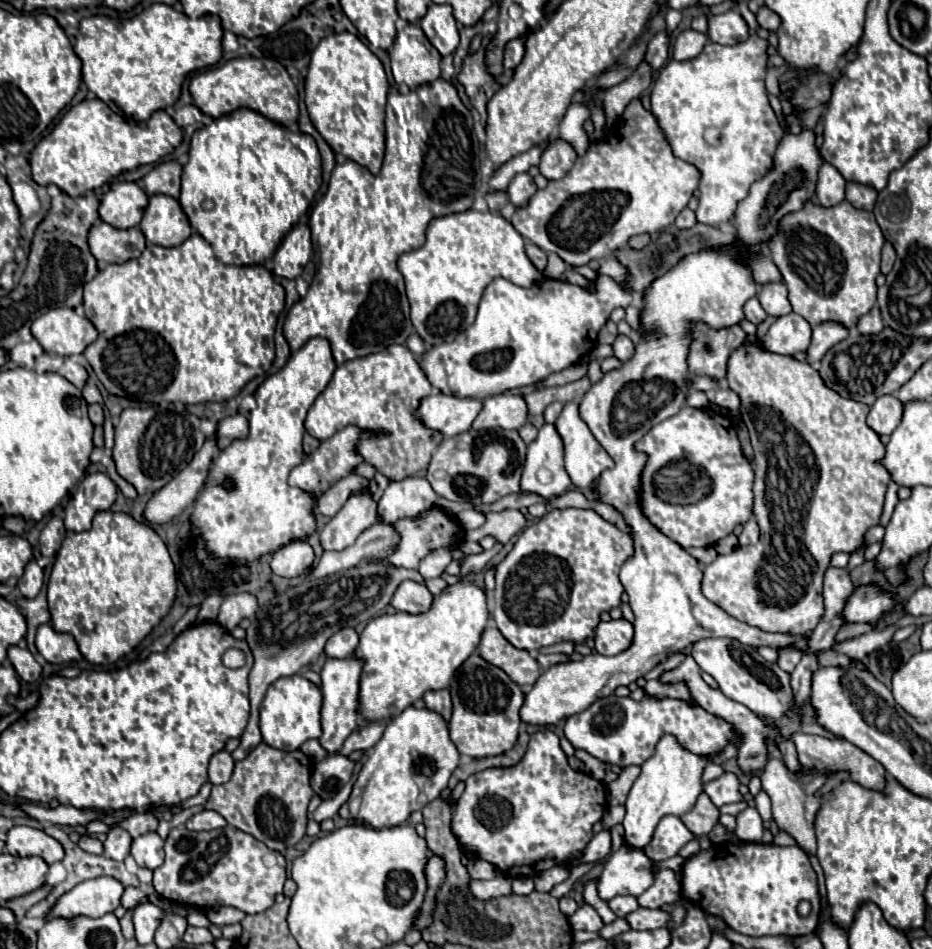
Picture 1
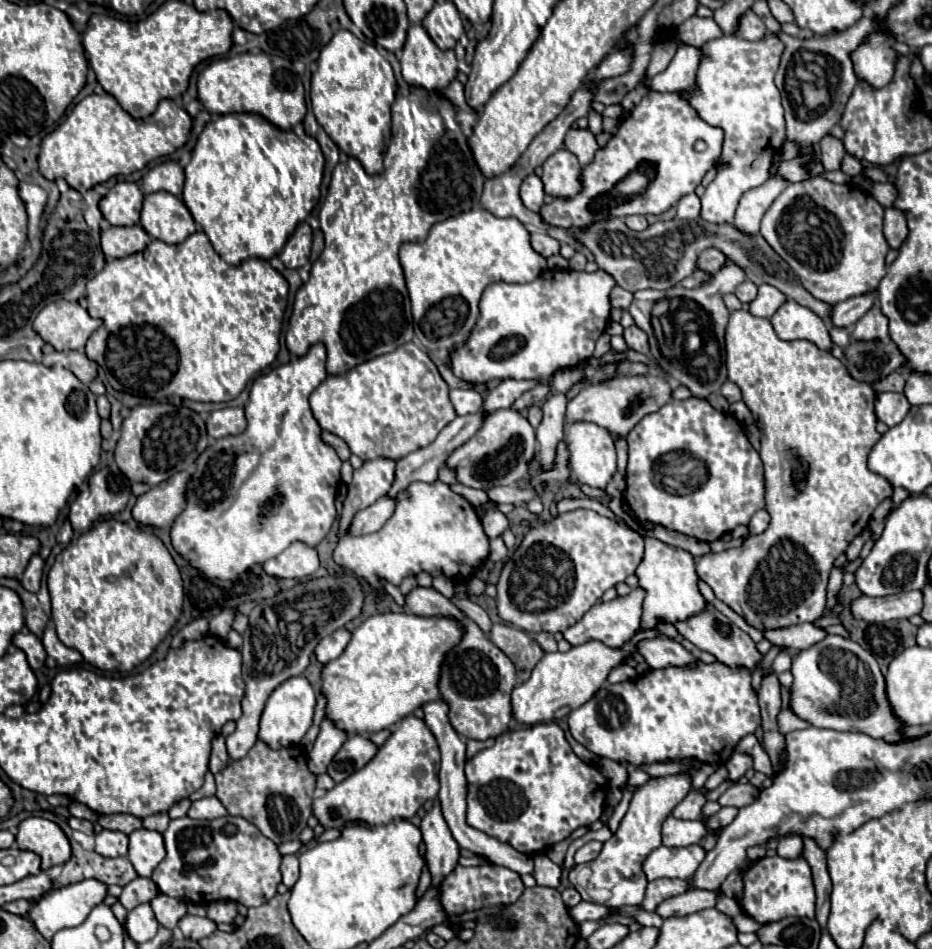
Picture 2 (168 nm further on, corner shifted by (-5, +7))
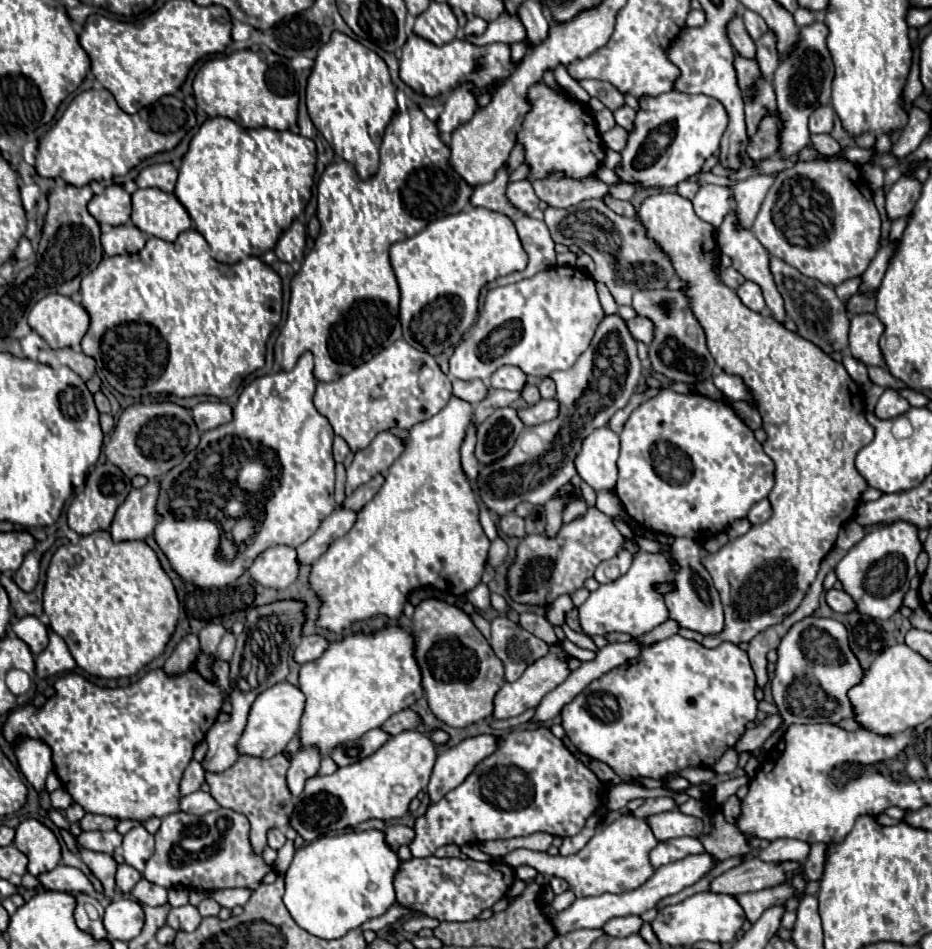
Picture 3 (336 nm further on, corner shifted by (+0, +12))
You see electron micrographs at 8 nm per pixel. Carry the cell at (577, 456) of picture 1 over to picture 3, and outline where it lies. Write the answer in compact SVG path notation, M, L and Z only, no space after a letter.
M610 428L594 430L582 446L576 458L576 470L584 482L588 482L596 492L614 490L616 484L616 460L618 460L618 436Z

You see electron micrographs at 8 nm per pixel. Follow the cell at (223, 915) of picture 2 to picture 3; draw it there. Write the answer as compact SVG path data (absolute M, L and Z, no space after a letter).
M204 898L204 900L198 904L198 912L200 912L202 916L218 916L220 904L218 904L216 900L212 900L212 898Z

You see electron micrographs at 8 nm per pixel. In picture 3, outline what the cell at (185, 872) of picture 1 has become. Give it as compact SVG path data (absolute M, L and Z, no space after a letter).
M220 808L216 812L208 812L204 816L192 816L186 812L174 812L162 818L162 826L156 832L156 852L154 856L146 862L146 870L144 870L144 878L170 888L170 886L186 886L190 890L220 890L220 888L258 888L262 878L272 870L272 866L268 866L262 856L256 856L250 840L248 840L248 832L250 832L250 824L246 820L246 816L228 810L228 808Z

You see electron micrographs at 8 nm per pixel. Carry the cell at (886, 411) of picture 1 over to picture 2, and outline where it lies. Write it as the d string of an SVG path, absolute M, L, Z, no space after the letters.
M877 393L875 415L887 427L895 427L909 413L909 401L903 393Z

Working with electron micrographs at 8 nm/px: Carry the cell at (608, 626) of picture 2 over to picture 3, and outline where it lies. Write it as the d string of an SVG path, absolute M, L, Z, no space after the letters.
M636 552L632 554L632 566L630 570L608 582L600 584L598 590L590 592L588 600L580 606L580 624L586 634L608 634L608 632L624 632L630 636L640 636L644 632L650 632L658 624L668 620L668 608L664 604L664 598L660 592L654 592L654 588L670 578L670 564L668 558L662 554L652 552Z

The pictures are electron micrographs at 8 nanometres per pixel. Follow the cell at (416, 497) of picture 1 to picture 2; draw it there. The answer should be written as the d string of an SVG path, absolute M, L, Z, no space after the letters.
M383 495L375 505L359 511L353 517L353 523L351 523L349 533L351 535L357 535L357 533L359 535L375 533L375 531L379 531L391 519L391 513L393 511L395 511L395 497Z

